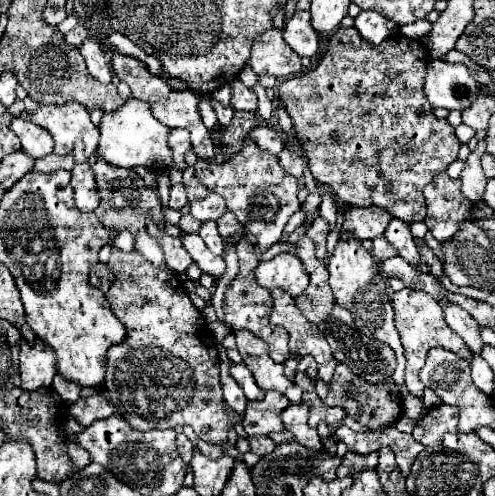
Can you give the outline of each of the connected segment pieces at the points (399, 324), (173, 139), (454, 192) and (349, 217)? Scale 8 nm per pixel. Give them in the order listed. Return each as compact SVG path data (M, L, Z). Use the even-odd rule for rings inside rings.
M400 290L394 298L394 312L396 312L396 330L400 332L402 344L404 344L404 356L406 356L406 386L408 392L416 398L422 400L422 390L424 384L418 378L418 372L422 370L424 362L426 362L426 354L430 348L440 346L446 348L454 354L458 354L464 360L472 360L472 352L470 348L466 348L466 344L462 344L462 340L458 340L458 336L454 336L454 330L444 322L444 312L440 308L440 304L428 296L426 292L414 292L414 290Z
M182 128L170 130L170 148L174 152L174 168L184 170L186 168L184 156L190 150L190 134L186 130L182 130Z
M438 174L424 190L428 214L426 226L438 242L448 242L460 224L472 220L474 204L462 194L460 180L452 180L448 174Z
M352 206L346 210L342 236L346 236L346 232L354 232L354 236L358 236L360 240L366 240L366 238L372 240L372 238L382 236L390 220L392 216L378 206L368 206L368 208Z

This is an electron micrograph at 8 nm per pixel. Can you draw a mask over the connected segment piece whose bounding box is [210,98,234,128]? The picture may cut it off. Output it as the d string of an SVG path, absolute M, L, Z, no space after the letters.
M210 98L210 104L212 104L212 108L214 108L216 116L218 116L218 124L220 124L222 128L228 128L230 122L232 122L234 110L232 110L230 106L222 106L222 104L218 104L218 100L214 100L214 98Z

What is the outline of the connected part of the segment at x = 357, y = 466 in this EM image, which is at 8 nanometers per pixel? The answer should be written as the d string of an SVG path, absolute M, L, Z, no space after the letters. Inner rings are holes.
M346 452L346 456L342 458L342 464L336 472L338 478L344 478L344 476L354 476L366 468L376 468L378 464L378 452L374 454L366 454L366 456L354 456L354 452Z

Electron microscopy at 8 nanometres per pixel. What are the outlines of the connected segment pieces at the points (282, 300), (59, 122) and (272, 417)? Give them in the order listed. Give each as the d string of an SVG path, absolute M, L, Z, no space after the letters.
M272 290L272 298L274 298L274 310L272 310L270 322L274 326L282 326L288 330L290 352L296 358L306 354L314 356L314 360L318 362L318 378L328 384L332 380L332 374L338 362L326 338L322 336L316 324L306 320L306 316L298 310L298 306L294 304L294 298L286 290Z
M24 98L26 112L30 120L44 130L48 130L56 142L54 154L70 154L76 140L86 144L86 156L92 156L98 148L98 128L90 120L90 112L78 104L62 104L62 106L44 106L36 104L30 98Z
M266 392L266 398L260 402L248 402L242 426L250 436L264 436L272 432L282 432L282 410L286 410L290 402L286 396L278 392Z

